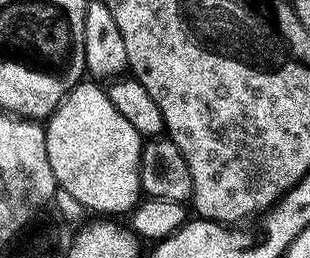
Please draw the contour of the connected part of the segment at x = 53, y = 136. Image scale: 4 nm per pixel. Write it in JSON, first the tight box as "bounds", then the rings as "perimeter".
{"bounds":[46,82,146,218],"perimeter":[[[85,82],[64,99],[52,119],[47,121],[46,150],[50,154],[50,166],[59,191],[67,199],[77,200],[81,209],[101,212],[104,218],[127,217],[136,211],[142,200],[140,167],[146,140],[134,130],[134,126],[130,126],[130,122],[126,122],[126,118],[122,118],[122,114],[118,114],[118,110],[114,110],[114,102],[110,102],[107,91],[99,86],[96,82]]]}

